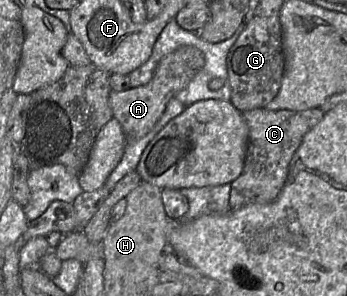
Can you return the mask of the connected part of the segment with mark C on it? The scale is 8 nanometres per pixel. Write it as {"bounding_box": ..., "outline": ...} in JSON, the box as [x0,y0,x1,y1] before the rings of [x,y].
{"bounding_box":[230,107,325,210],"outline":[[[316,107],[301,111],[256,108],[244,111],[242,115],[249,130],[248,146],[243,171],[230,184],[230,210],[237,210],[248,204],[270,203],[278,197],[287,180],[294,153],[304,136],[325,114]]]}

